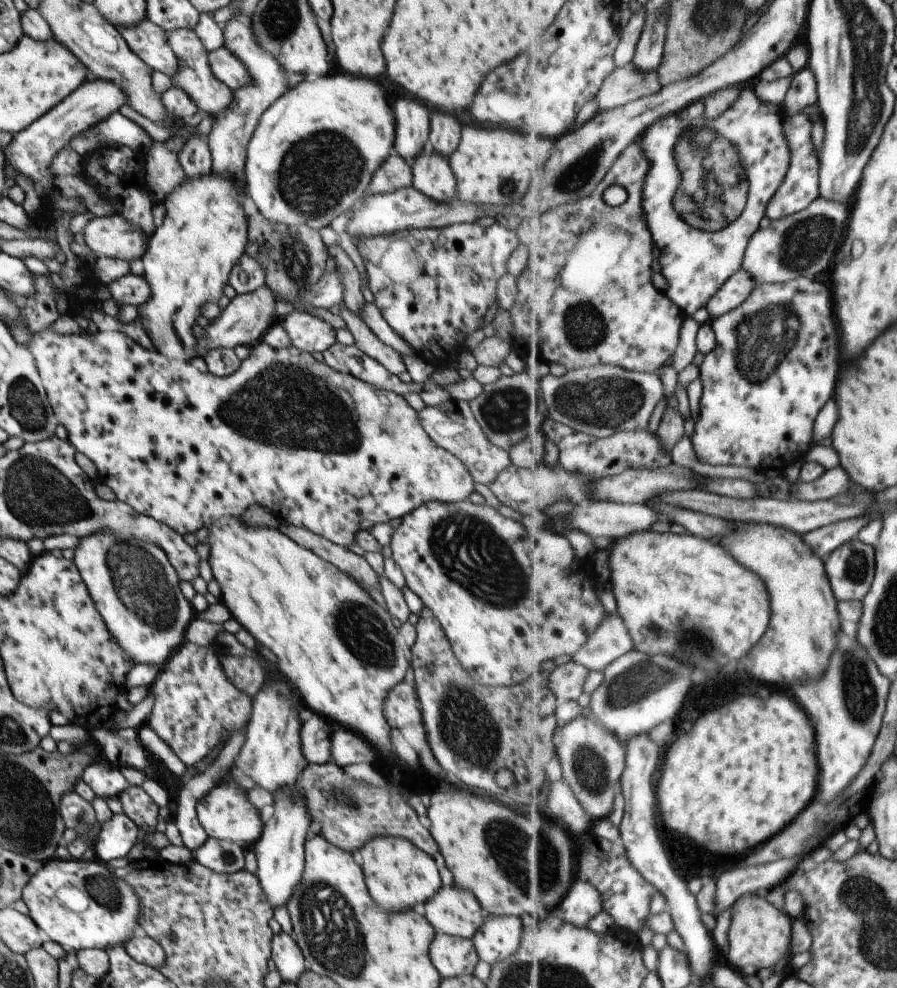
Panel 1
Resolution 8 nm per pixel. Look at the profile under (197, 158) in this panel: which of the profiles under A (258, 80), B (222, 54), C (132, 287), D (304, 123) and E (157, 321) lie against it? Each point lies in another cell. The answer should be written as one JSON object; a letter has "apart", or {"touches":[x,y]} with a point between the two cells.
{"A":{"touches":[208,153]},"B":"apart","C":"apart","D":"apart","E":{"touches":[198,176]}}

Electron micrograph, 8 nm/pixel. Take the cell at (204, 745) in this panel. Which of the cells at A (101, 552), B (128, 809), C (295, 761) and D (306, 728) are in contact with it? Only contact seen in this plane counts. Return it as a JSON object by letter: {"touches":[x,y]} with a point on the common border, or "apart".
{"A":{"touches":[171,654]},"B":"apart","C":{"touches":[250,712]},"D":"apart"}

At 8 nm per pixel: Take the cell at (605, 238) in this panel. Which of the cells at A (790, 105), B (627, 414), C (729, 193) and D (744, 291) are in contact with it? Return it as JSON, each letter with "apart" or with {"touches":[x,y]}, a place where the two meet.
{"A":"apart","B":{"touches":[613,365]},"C":{"touches":[643,191]},"D":"apart"}

